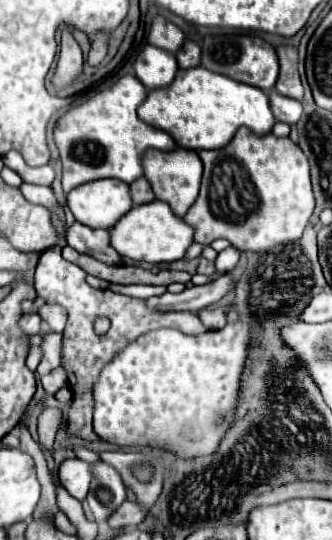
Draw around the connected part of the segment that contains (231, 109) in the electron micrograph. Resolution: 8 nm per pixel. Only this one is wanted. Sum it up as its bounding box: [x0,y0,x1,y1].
[137,66,275,150]

